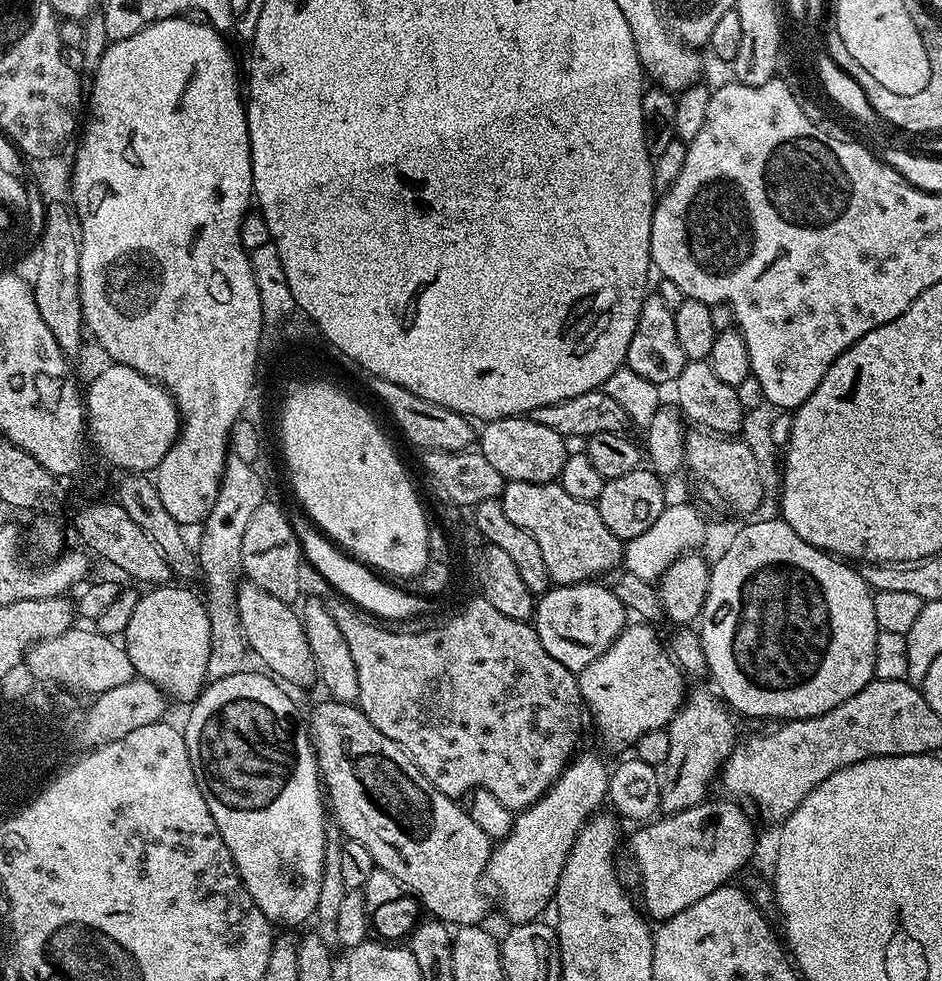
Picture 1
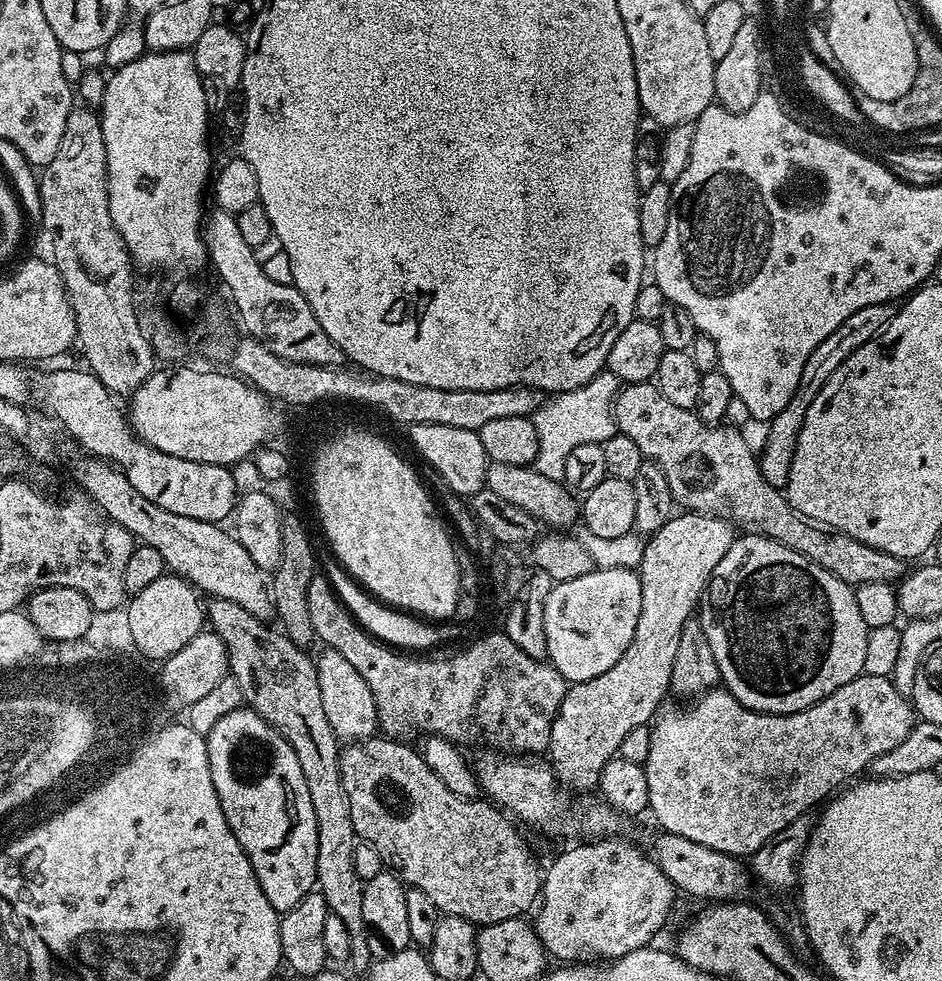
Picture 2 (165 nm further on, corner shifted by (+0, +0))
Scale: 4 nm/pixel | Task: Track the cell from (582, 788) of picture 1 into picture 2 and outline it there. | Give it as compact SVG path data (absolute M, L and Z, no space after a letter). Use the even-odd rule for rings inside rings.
M691 510L681 513L681 516L680 513L673 515L666 522L666 526L662 526L662 530L647 537L638 569L642 582L642 614L638 614L638 626L634 630L634 638L630 638L630 646L626 646L626 654L622 654L622 658L618 658L618 662L614 662L614 666L610 666L606 674L598 674L598 678L571 685L558 706L558 714L550 730L546 756L557 780L569 790L580 794L591 793L600 783L600 775L606 762L610 762L610 758L619 753L622 738L626 738L626 734L630 734L634 726L648 724L661 711L660 703L663 702L664 695L669 695L672 687L674 657L678 651L682 626L693 619L695 612L692 611L695 608L697 611L705 595L714 574L714 566L718 566L718 562L726 558L726 550L730 550L738 535L737 529L725 517Z

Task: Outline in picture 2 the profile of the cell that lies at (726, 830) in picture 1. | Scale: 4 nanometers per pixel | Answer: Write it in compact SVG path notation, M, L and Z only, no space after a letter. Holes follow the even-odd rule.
M619 835L607 838L596 838L591 842L580 842L577 848L568 848L556 861L553 862L542 876L542 895L538 901L538 907L535 909L534 927L538 938L542 942L545 952L549 957L558 959L560 962L592 962L599 958L604 962L611 962L622 958L626 954L630 954L630 950L638 950L639 948L649 947L653 943L652 940L660 932L660 927L668 920L668 915L672 912L672 903L678 899L678 893L674 885L670 882L670 878L666 878L666 874L662 874L662 870L658 870L658 866L653 862L651 855L647 851L644 852L636 844L631 844L628 840L620 840Z

